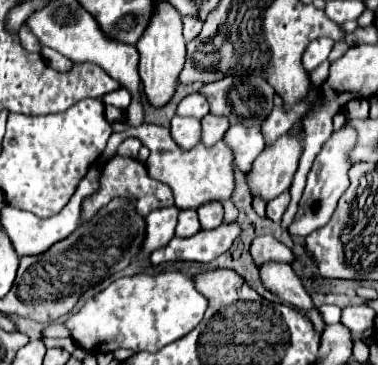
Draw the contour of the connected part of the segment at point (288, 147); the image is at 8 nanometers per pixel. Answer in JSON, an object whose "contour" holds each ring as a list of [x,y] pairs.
{"contour":[[[287,133],[271,147],[265,147],[253,161],[251,173],[245,175],[251,195],[261,197],[263,201],[271,201],[281,195],[293,181],[301,151],[301,139]]]}

